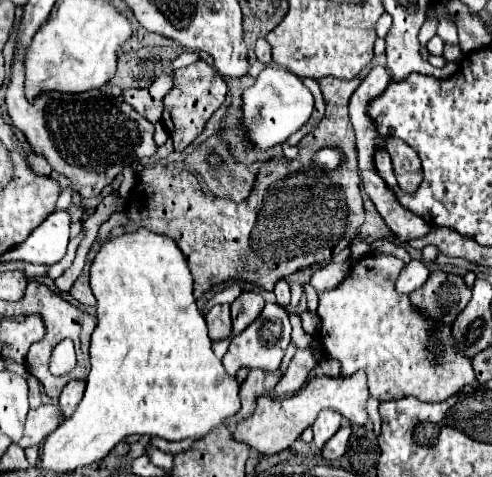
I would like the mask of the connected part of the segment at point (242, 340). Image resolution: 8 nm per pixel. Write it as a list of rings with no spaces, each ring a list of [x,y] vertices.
[[[266,304],[260,316],[240,334],[234,336],[230,342],[228,352],[222,358],[222,364],[230,376],[236,374],[240,366],[248,368],[264,368],[264,370],[276,370],[282,362],[282,356],[286,352],[286,346],[290,344],[290,322],[288,312],[278,304]]]

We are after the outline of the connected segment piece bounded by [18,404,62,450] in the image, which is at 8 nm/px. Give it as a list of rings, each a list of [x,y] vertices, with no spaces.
[[[42,404],[40,408],[30,410],[26,418],[26,426],[24,426],[24,436],[18,440],[18,446],[26,450],[30,446],[40,444],[44,436],[48,436],[50,432],[58,428],[60,414],[62,412],[54,404]]]

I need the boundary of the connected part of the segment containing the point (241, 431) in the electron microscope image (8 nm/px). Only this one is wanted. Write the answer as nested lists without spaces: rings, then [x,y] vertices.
[[[358,370],[350,378],[330,378],[330,376],[314,376],[310,382],[306,382],[298,394],[290,398],[270,398],[260,396],[256,398],[256,410],[250,418],[238,422],[234,430],[234,438],[240,442],[246,442],[250,448],[258,450],[260,454],[274,454],[286,450],[308,426],[314,424],[320,410],[332,408],[338,410],[344,418],[348,418],[356,426],[366,426],[370,422],[368,418],[368,400],[370,400],[370,388],[366,384],[364,370]]]

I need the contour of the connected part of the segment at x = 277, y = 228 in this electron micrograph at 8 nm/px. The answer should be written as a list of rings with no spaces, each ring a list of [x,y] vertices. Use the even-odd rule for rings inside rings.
[[[356,76],[354,80],[338,80],[338,78],[322,78],[320,88],[326,100],[326,114],[320,120],[320,124],[306,134],[298,148],[300,154],[296,160],[286,158],[274,158],[268,164],[264,164],[256,176],[256,184],[252,188],[252,194],[242,202],[232,202],[228,198],[208,198],[196,176],[188,170],[180,168],[144,168],[138,174],[138,182],[130,192],[126,214],[130,222],[124,228],[116,228],[110,238],[136,232],[140,228],[146,228],[154,234],[164,234],[172,238],[178,248],[182,250],[188,268],[194,278],[194,298],[202,298],[208,290],[212,290],[216,284],[224,284],[228,280],[240,280],[258,284],[260,288],[272,292],[274,282],[312,264],[330,262],[332,256],[342,252],[346,246],[350,246],[350,238],[364,222],[364,208],[362,208],[362,196],[360,196],[360,176],[356,168],[356,146],[354,146],[354,130],[350,126],[348,118],[348,102],[352,92],[360,86],[362,78]],[[322,146],[342,146],[346,154],[346,168],[326,172],[312,166],[312,156]]]

